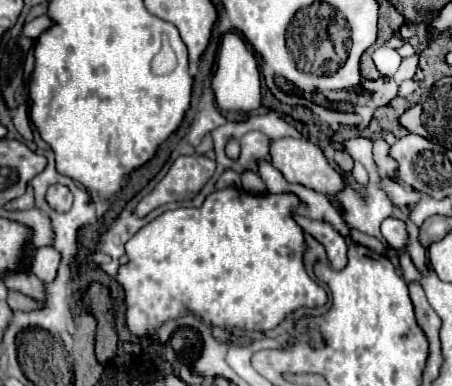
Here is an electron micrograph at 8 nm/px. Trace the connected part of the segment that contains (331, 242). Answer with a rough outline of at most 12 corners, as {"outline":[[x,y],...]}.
{"outline":[[293,218],[317,237],[333,269],[347,265],[347,244],[329,223]]}

